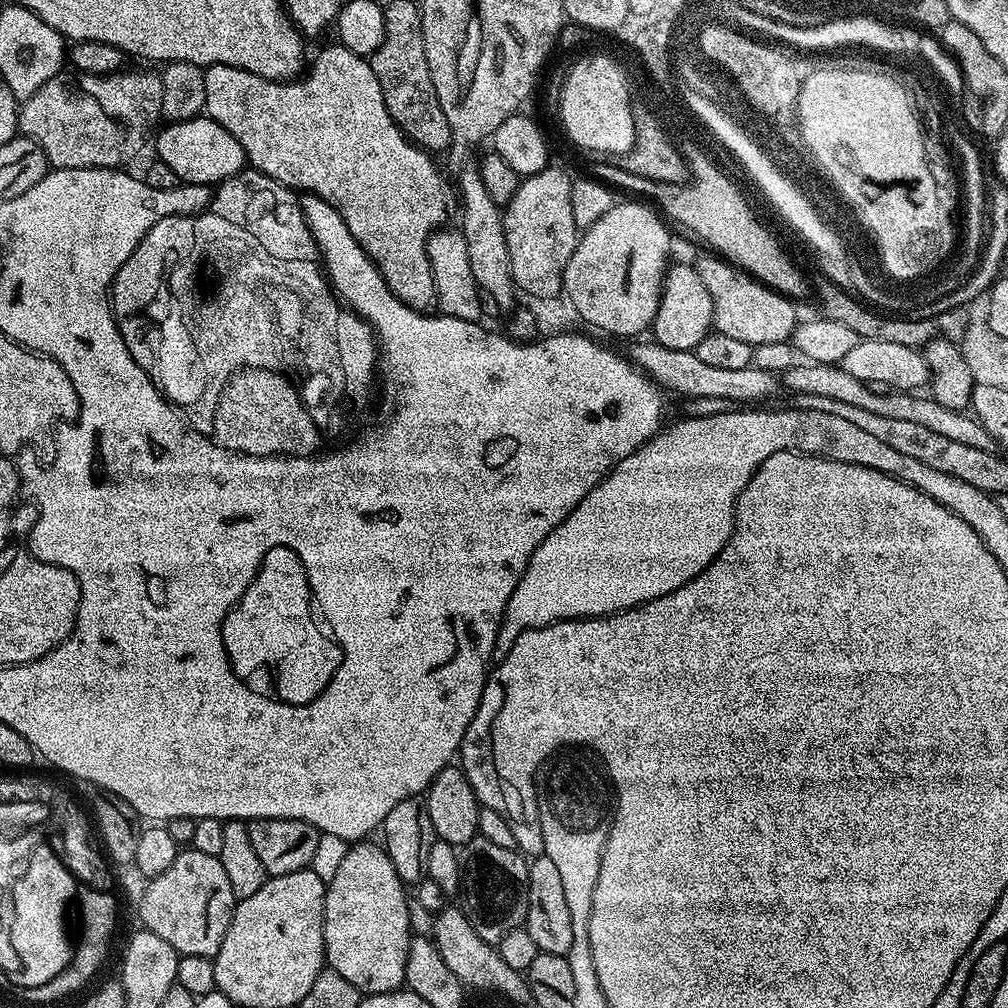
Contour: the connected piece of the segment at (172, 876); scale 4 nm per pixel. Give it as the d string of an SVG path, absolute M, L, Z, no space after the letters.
M188 846L177 851L174 862L162 874L151 877L144 888L144 897L140 900L140 920L147 931L158 934L158 938L166 938L170 946L181 956L200 955L214 958L222 946L222 938L226 938L226 930L232 921L232 910L238 901L234 890L230 890L230 878L226 878L226 870L222 870L219 856L202 854L202 850Z

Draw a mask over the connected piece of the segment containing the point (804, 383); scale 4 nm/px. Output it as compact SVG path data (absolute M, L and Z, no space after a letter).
M799 363L793 368L786 369L784 376L782 372L782 384L785 389L789 388L789 393L819 394L820 397L835 398L836 401L858 406L859 409L870 410L873 414L882 414L883 417L918 422L919 425L928 426L935 433L942 434L951 441L962 442L965 446L972 446L977 450L993 451L992 436L982 427L975 415L947 409L931 395L920 396L924 394L917 394L912 390L877 390L875 387L864 384L858 378L854 378L854 374L846 374L846 370L842 370L839 364Z

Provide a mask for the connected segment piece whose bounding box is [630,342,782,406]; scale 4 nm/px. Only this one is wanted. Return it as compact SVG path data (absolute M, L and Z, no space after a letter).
M649 342L634 345L630 356L636 367L644 369L661 389L669 393L677 392L678 395L684 396L683 398L732 398L741 406L756 406L761 402L768 402L768 399L782 388L777 373L775 376L764 368L756 368L757 366L749 366L742 370L715 368L702 362L695 350L670 350L661 344Z

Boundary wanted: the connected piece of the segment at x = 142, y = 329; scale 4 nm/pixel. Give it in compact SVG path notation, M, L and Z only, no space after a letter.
M246 168L238 175L226 179L213 191L212 200L208 207L201 213L181 214L178 216L167 216L155 221L152 227L147 229L142 242L132 252L128 253L128 261L118 270L116 279L112 282L110 289L110 303L112 315L134 362L142 366L142 370L150 379L156 383L156 387L164 393L164 399L175 406L194 425L203 436L209 436L215 444L228 448L234 444L234 424L238 424L238 418L222 418L216 412L214 414L214 398L216 390L222 386L228 372L240 364L256 364L256 366L276 366L274 372L286 374L288 364L306 364L310 370L320 370L320 374L314 374L314 380L322 382L310 382L310 390L306 390L308 400L318 400L322 396L328 396L342 386L342 398L348 398L353 406L364 404L368 395L372 392L372 372L378 368L378 336L373 332L371 324L355 315L351 308L345 306L338 299L327 275L322 271L317 244L309 227L306 226L305 216L301 212L299 197L293 189L285 187L274 178L262 174L253 168Z

